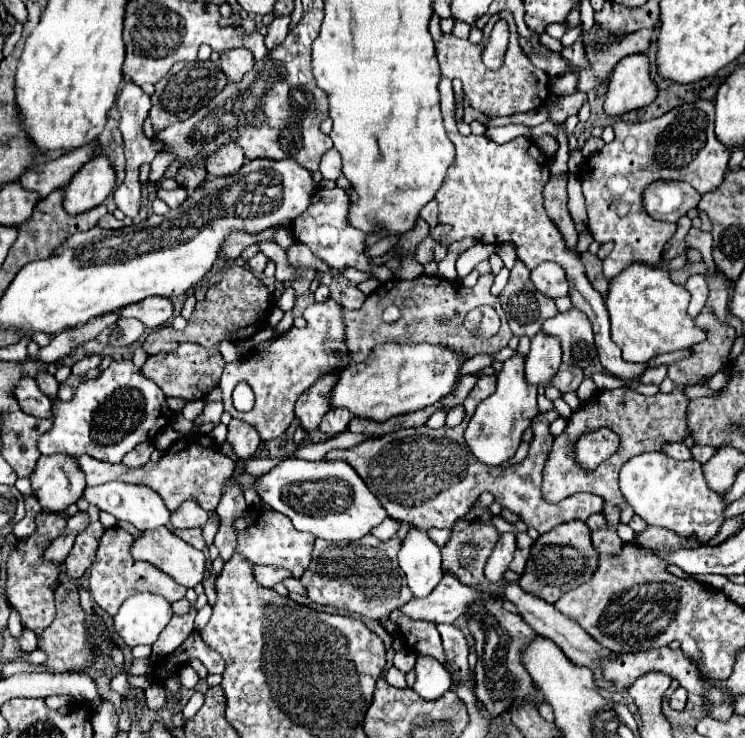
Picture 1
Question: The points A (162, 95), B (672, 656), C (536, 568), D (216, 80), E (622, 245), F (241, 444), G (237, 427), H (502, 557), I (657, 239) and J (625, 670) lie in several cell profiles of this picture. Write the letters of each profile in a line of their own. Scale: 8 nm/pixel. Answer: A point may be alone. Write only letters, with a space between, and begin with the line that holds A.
A D
B J
C
E I
F G
H

